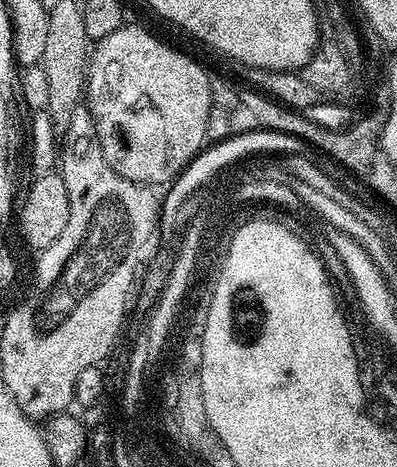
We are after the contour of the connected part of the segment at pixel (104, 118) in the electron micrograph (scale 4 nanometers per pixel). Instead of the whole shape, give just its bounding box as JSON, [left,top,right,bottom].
[86,23,213,187]

